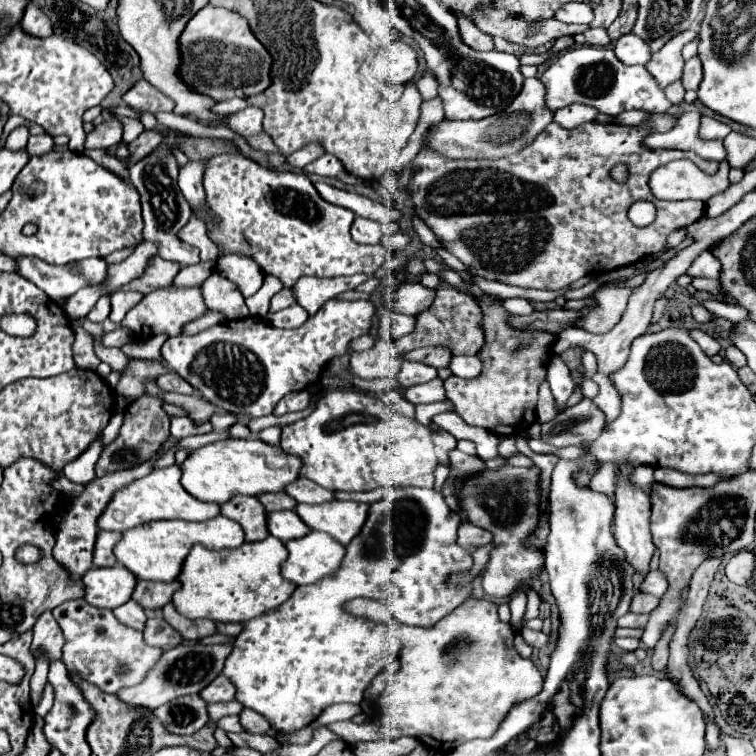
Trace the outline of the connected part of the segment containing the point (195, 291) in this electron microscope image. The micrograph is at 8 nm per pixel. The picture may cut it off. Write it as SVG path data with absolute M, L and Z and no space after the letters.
M168 285L164 289L156 289L148 295L144 295L144 299L126 313L126 317L122 319L122 327L132 329L134 335L142 333L144 337L152 337L152 335L160 335L160 333L174 337L174 335L182 333L186 323L204 317L206 311L208 311L208 307L204 305L204 297L200 297L200 285L184 287L184 289L180 289L176 285Z

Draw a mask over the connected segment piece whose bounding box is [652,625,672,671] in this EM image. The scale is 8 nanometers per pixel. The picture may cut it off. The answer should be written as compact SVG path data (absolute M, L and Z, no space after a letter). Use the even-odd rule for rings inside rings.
M668 625L668 629L664 629L664 637L660 637L654 653L652 653L652 667L656 671L662 671L666 667L668 661L668 641L672 639L672 625Z

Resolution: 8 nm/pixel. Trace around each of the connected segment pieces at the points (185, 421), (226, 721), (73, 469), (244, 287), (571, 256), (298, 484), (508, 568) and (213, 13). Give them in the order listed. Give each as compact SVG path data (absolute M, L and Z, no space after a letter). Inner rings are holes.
M172 417L170 423L172 423L170 433L174 439L182 439L182 437L196 435L196 433L206 433L208 429L212 429L210 422L194 425L188 417Z
M236 715L220 719L220 721L218 721L218 727L222 727L224 731L230 731L230 733L240 733L240 731L244 731L244 727L240 725L240 721L238 721Z
M98 437L98 441L94 441L94 445L90 449L86 449L82 457L74 459L70 465L64 467L62 475L72 483L88 485L96 477L94 475L94 465L96 465L100 453L102 453L102 443L100 443L100 437Z
M226 255L216 263L216 271L222 277L234 281L244 297L254 295L264 281L264 273L260 271L260 267L254 261L250 261L250 257Z
M662 113L662 115L654 115L650 121L638 125L638 127L626 127L626 125L602 125L598 121L592 121L592 123L584 123L576 129L562 129L560 125L556 123L550 123L546 127L546 131L542 131L534 143L530 143L526 149L522 149L520 153L516 155L510 155L510 157L502 157L502 159L460 159L460 161L450 161L450 159L442 159L440 155L432 153L431 149L428 149L428 135L427 131L423 137L423 145L419 153L414 159L414 163L418 165L416 171L414 171L414 181L412 181L412 203L414 203L414 209L418 213L418 217L436 233L436 237L440 239L440 243L452 253L456 255L464 265L468 265L470 271L476 271L478 275L486 277L486 279L492 279L492 281L500 281L500 283L506 283L506 285L518 285L518 287L532 287L532 289L552 289L552 291L560 291L564 289L566 285L578 281L580 277L584 275L592 275L594 273L606 273L606 271L612 271L612 269L620 269L620 267L626 267L626 265L634 265L636 261L652 255L652 253L658 253L666 247L666 237L678 229L678 227L688 227L692 225L694 221L698 221L702 215L704 215L704 203L700 201L662 201L662 199L656 199L648 187L648 179L650 179L650 173L654 169L658 169L660 165L666 165L670 163L672 159L682 159L684 153L682 151L676 151L676 149L656 149L656 151L650 151L650 149L644 149L642 147L642 139L652 133L652 131L670 131L676 123L676 117L668 115L668 113ZM614 165L626 165L628 167L628 179L624 183L618 183L612 179L610 171ZM638 199L646 199L646 201L652 201L658 209L658 217L654 223L650 223L648 227L634 227L630 223L630 219L626 217L626 211L628 207L638 201Z
M296 479L294 483L286 485L284 491L298 503L326 503L326 501L334 499L332 491L316 485L314 481L308 481L308 479Z
M504 465L498 471L484 469L480 475L464 481L460 489L468 519L478 527L488 529L496 543L482 575L482 589L486 595L506 597L514 591L514 587L534 579L544 567L544 553L524 547L524 539L538 523L538 473L538 467L522 469L512 465Z
M206 5L188 21L180 35L178 77L190 89L212 97L216 103L262 93L270 85L270 65L270 53L254 37L248 21L234 11Z

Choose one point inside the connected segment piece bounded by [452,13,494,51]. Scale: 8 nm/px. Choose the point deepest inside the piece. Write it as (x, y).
(471, 35)

